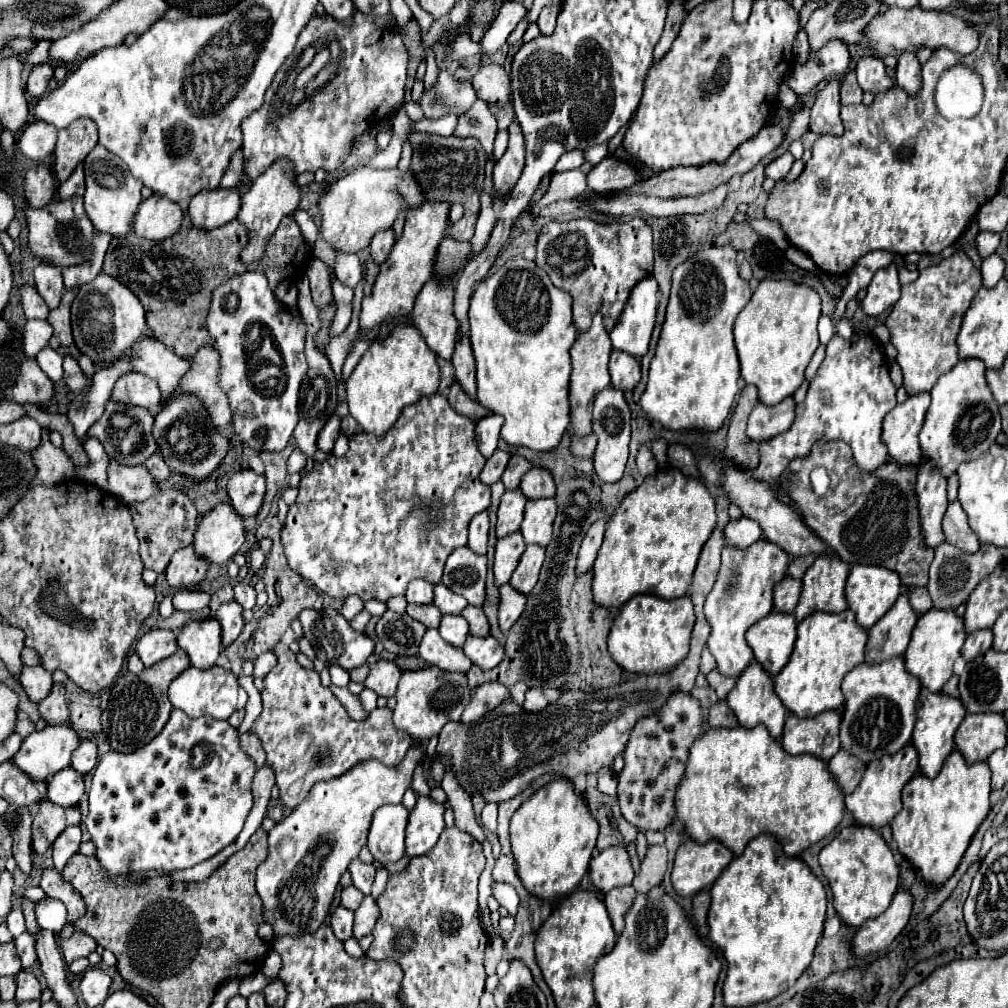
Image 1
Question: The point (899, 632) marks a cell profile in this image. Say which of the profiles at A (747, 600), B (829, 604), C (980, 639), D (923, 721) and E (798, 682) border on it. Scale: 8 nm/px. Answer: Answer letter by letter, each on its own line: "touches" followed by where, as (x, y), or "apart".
A: apart
B: apart
C: apart
D: apart
E: touches (865, 645)

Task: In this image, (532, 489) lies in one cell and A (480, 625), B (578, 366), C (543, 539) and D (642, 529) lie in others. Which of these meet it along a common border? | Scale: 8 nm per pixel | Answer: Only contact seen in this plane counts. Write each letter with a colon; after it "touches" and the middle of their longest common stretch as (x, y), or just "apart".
A: apart
B: apart
C: touches (541, 498)
D: apart

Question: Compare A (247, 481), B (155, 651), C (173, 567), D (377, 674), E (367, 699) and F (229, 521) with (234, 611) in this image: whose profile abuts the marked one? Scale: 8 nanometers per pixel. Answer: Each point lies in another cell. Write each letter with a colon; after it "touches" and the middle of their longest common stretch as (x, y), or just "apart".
A: apart
B: apart
C: apart
D: apart
E: apart
F: apart

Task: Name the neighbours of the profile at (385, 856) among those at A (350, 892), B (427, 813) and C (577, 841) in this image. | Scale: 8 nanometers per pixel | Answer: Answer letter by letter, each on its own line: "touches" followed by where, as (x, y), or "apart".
A: apart
B: touches (404, 832)
C: apart

